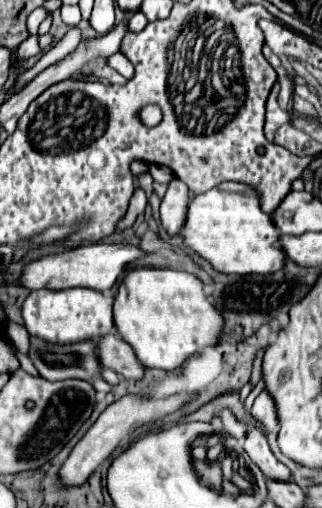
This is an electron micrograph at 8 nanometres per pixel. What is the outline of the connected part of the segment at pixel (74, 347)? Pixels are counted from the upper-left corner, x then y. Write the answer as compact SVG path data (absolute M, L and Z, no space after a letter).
M30 336L28 358L36 366L38 374L50 382L66 378L90 380L100 374L100 364L92 356L92 342L76 344L50 344L38 336Z

